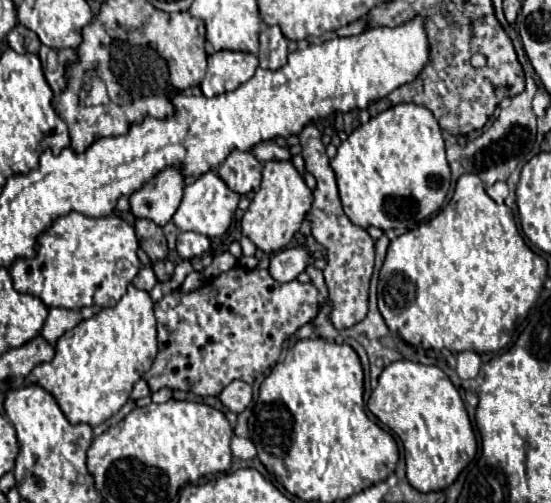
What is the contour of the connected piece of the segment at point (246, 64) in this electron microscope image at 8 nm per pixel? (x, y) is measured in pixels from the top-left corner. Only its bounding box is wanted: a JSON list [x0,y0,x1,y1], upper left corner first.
[200,51,258,97]

